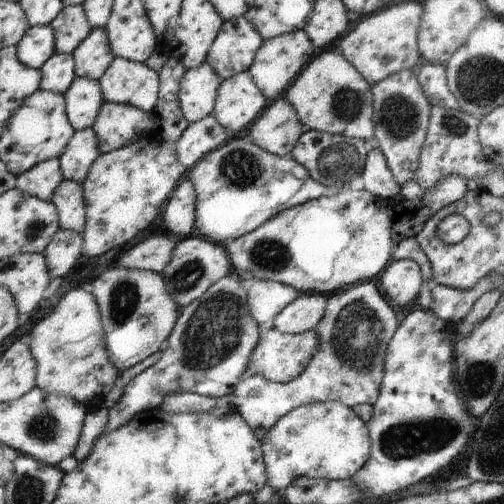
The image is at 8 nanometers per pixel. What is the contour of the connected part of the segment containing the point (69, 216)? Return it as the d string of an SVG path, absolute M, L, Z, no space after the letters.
M63 178L50 201L54 203L58 213L59 228L83 234L87 207L83 197L83 185Z

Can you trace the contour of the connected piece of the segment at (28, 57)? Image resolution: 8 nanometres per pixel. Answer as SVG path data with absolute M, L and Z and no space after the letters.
M50 25L28 27L16 46L18 60L38 70L54 53L55 34Z

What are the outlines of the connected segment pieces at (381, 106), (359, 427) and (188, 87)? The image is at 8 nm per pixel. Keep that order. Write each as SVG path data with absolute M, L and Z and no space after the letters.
M400 70L399 73L384 77L384 80L371 87L371 91L373 94L372 122L375 128L373 137L378 140L378 148L383 152L388 168L400 186L406 180L412 180L415 177L432 104L417 81L415 70Z
M334 401L296 407L280 418L261 442L267 483L281 494L298 477L351 479L370 458L371 446L366 423L351 407Z
M207 62L184 71L177 95L180 110L189 123L212 114L221 82Z

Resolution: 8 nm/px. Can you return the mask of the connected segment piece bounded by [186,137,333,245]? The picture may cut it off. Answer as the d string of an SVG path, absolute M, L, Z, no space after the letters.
M229 138L216 150L205 154L191 169L187 170L186 178L195 188L195 234L209 241L220 243L236 240L260 228L272 216L290 205L296 206L310 199L327 197L333 190L317 183L309 176L308 169L298 164L291 157L279 157L256 146L248 138Z

